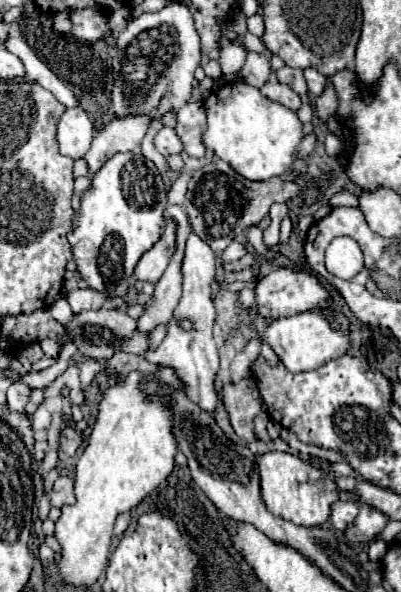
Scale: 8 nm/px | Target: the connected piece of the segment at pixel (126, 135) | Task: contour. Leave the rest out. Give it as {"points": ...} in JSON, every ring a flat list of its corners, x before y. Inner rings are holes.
{"points":[[126,116,118,120,110,120,104,130,92,140,88,154,84,156,90,174,94,176,100,166,118,152,130,152,140,146,146,130,148,130,148,116]]}

